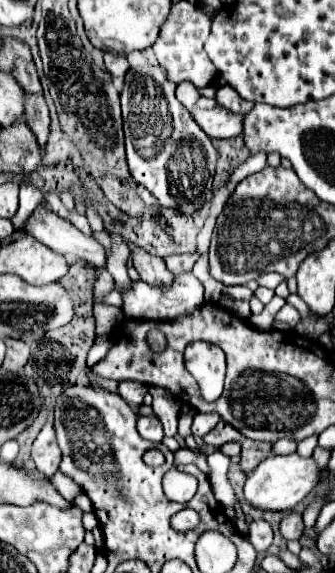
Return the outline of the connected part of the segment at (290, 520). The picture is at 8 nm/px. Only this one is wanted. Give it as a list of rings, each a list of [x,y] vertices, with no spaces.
[[[287,513],[285,517],[283,517],[283,521],[281,521],[281,525],[279,525],[279,531],[281,531],[281,535],[289,541],[289,539],[299,539],[301,537],[301,533],[303,533],[303,517],[301,517],[301,513]]]

